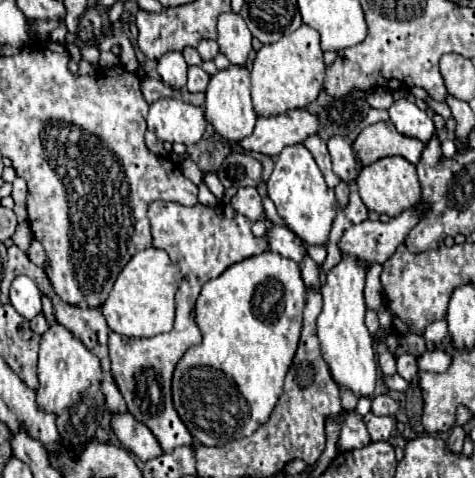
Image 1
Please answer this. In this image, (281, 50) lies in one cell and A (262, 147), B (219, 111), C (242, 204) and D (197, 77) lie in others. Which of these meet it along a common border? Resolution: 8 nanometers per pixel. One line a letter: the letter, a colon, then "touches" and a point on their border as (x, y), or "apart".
A: touches (282, 113)
B: touches (250, 95)
C: apart
D: apart

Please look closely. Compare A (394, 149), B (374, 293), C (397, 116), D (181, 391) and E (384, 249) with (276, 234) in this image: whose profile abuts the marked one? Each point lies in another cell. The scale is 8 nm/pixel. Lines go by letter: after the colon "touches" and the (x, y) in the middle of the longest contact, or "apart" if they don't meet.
A: apart
B: apart
C: apart
D: touches (283, 255)
E: apart

